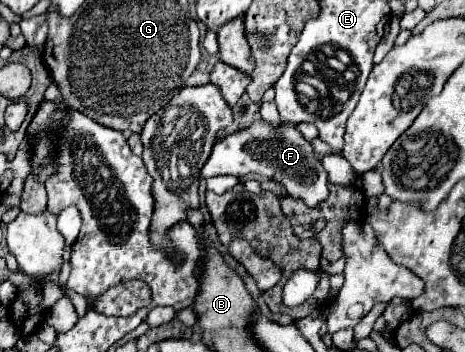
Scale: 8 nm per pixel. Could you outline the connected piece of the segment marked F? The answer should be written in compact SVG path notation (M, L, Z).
M258 120L242 132L216 140L210 158L202 166L202 178L222 176L222 174L232 174L232 176L264 174L268 178L274 178L278 184L282 184L288 190L288 194L302 198L308 206L316 206L328 196L328 186L326 186L328 178L320 164L320 158L312 152L310 142L304 140L302 134L288 124L280 128L272 128L264 120Z

